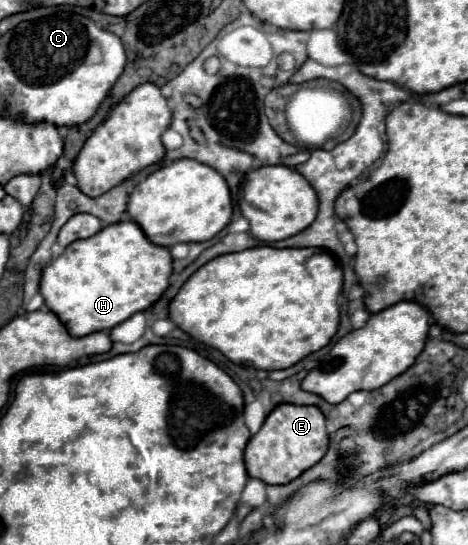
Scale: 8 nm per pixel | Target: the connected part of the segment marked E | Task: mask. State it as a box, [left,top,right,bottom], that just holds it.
[245,404,329,484]

